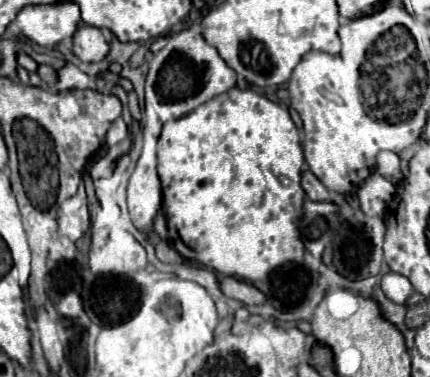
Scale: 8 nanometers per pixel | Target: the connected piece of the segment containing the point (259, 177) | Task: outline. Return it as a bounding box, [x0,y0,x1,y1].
[158,88,306,282]

